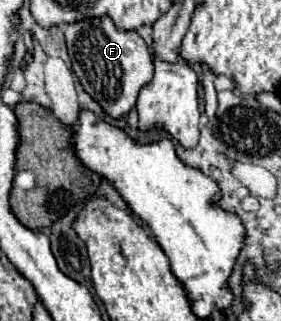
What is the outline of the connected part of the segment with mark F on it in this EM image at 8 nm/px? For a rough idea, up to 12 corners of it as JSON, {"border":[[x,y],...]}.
{"border":[[110,17],[64,25],[74,73],[112,119],[154,75],[136,31]]}

